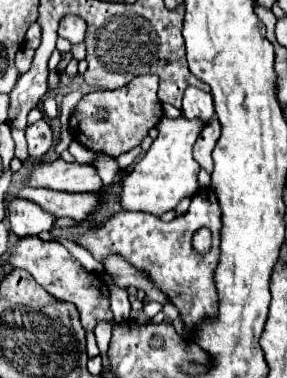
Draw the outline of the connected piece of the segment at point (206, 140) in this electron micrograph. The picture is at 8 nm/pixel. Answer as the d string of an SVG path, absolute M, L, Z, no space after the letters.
M212 118L206 128L200 132L200 138L194 144L194 160L210 174L212 172L212 150L220 136L220 122Z

